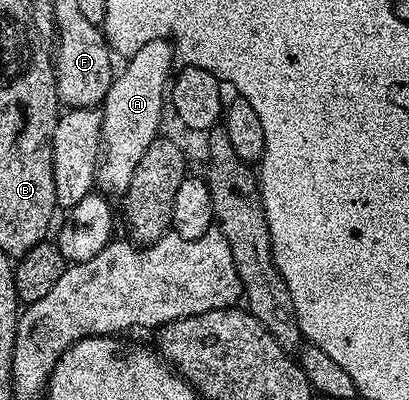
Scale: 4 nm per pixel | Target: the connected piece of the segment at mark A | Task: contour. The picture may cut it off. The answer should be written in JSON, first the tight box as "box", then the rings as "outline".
{"box":[96,40,176,194],"outline":[[[153,40],[144,46],[140,46],[140,50],[136,50],[136,54],[129,57],[125,64],[126,69],[123,72],[119,71],[110,81],[108,94],[102,99],[100,105],[102,145],[96,173],[96,184],[106,194],[111,194],[110,192],[121,193],[126,189],[128,182],[132,180],[132,173],[136,170],[140,158],[144,158],[144,150],[148,150],[148,146],[152,146],[152,142],[159,139],[158,127],[162,124],[162,104],[164,108],[164,101],[168,96],[168,81],[172,76],[170,67],[176,64],[176,57],[170,40]]]}

